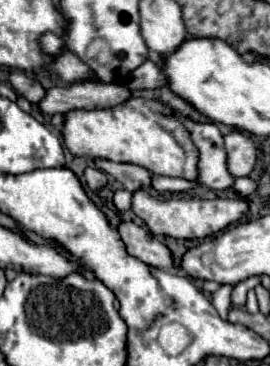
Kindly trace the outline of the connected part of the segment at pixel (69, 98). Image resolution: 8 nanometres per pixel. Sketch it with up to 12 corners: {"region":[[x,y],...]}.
{"region":[[122,84],[54,86],[40,102],[46,116],[108,110],[132,98]]}

